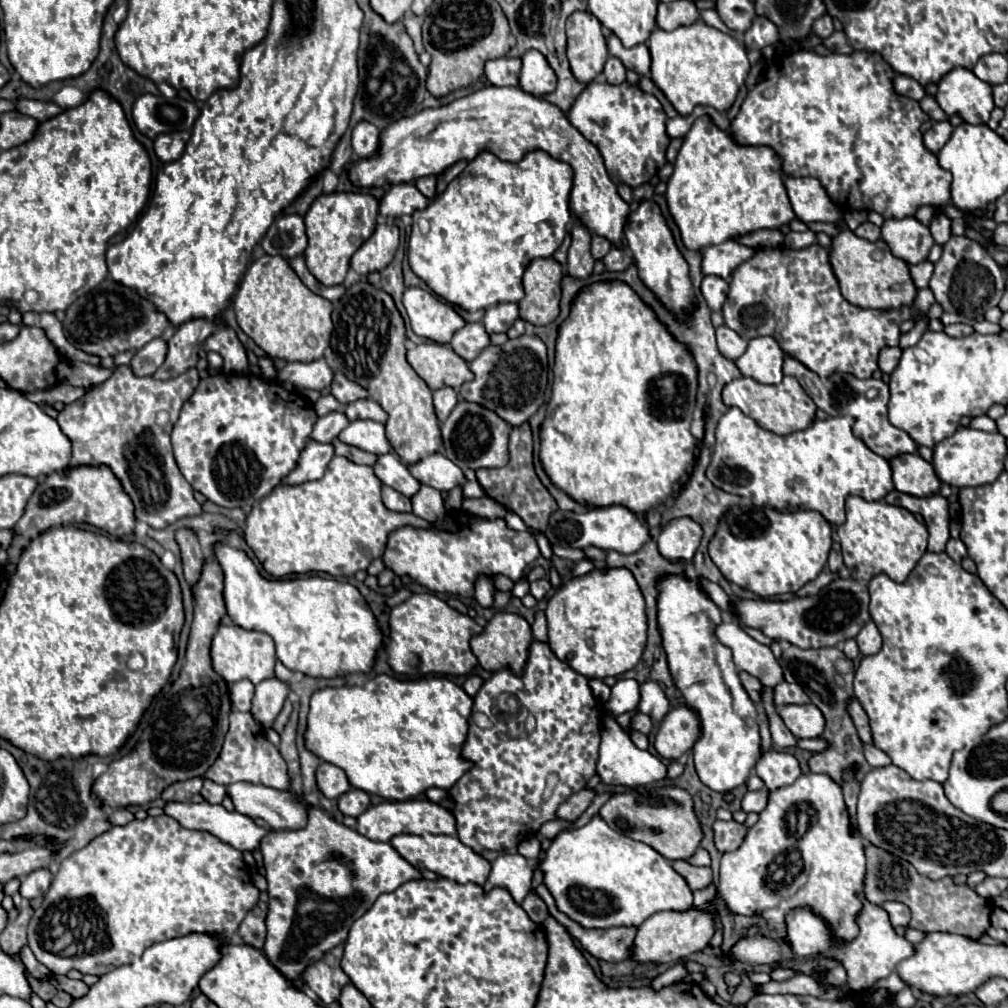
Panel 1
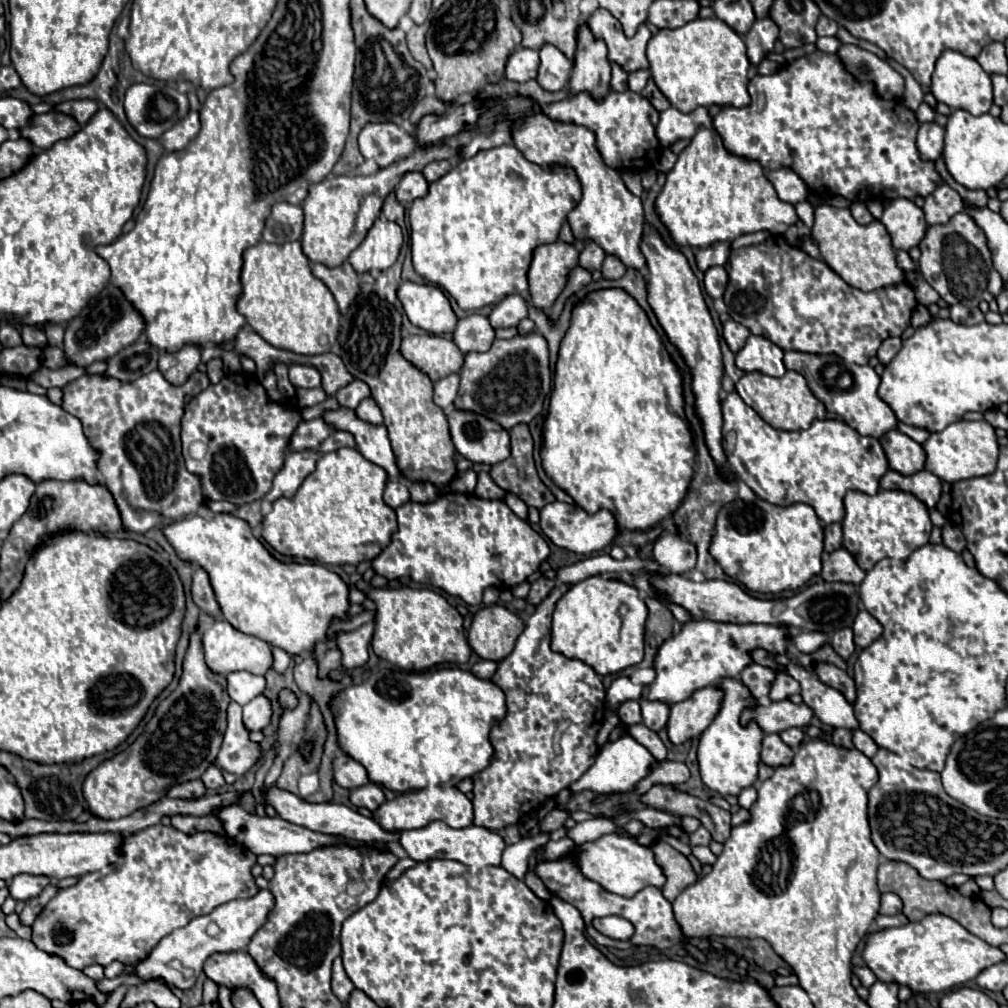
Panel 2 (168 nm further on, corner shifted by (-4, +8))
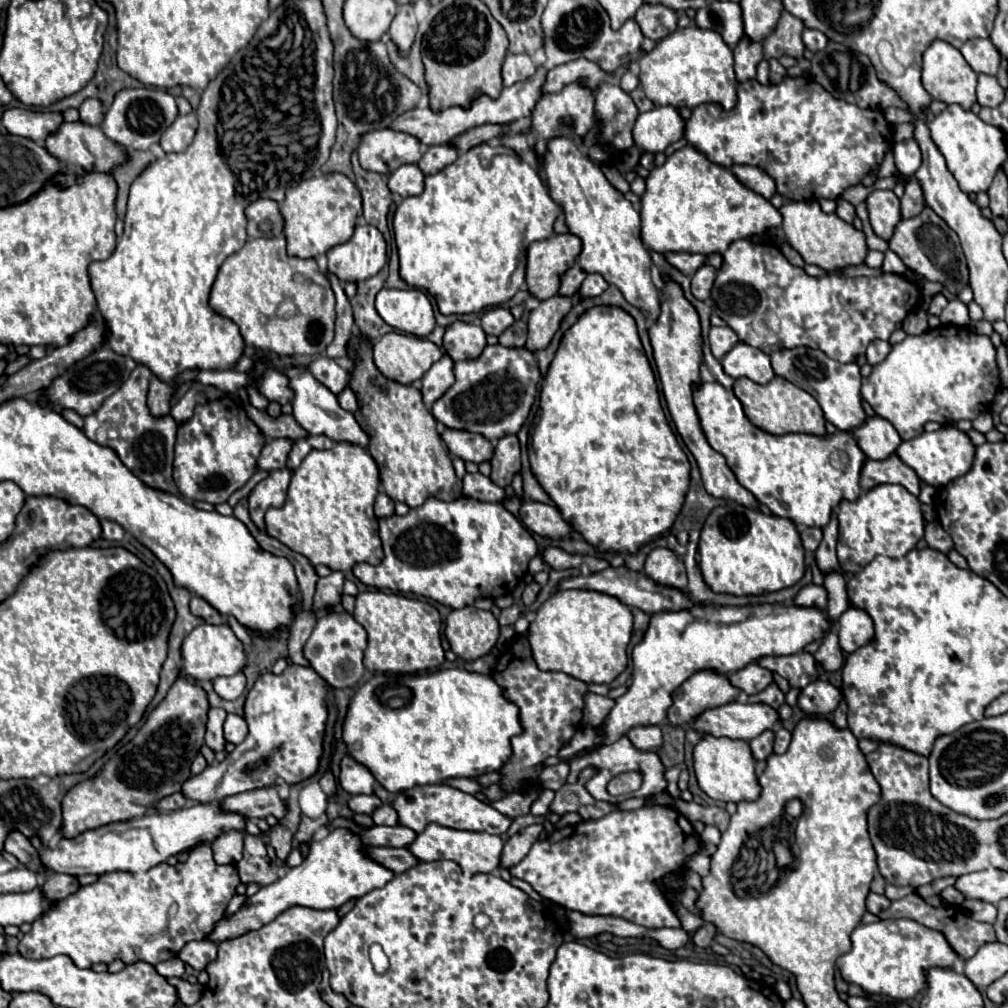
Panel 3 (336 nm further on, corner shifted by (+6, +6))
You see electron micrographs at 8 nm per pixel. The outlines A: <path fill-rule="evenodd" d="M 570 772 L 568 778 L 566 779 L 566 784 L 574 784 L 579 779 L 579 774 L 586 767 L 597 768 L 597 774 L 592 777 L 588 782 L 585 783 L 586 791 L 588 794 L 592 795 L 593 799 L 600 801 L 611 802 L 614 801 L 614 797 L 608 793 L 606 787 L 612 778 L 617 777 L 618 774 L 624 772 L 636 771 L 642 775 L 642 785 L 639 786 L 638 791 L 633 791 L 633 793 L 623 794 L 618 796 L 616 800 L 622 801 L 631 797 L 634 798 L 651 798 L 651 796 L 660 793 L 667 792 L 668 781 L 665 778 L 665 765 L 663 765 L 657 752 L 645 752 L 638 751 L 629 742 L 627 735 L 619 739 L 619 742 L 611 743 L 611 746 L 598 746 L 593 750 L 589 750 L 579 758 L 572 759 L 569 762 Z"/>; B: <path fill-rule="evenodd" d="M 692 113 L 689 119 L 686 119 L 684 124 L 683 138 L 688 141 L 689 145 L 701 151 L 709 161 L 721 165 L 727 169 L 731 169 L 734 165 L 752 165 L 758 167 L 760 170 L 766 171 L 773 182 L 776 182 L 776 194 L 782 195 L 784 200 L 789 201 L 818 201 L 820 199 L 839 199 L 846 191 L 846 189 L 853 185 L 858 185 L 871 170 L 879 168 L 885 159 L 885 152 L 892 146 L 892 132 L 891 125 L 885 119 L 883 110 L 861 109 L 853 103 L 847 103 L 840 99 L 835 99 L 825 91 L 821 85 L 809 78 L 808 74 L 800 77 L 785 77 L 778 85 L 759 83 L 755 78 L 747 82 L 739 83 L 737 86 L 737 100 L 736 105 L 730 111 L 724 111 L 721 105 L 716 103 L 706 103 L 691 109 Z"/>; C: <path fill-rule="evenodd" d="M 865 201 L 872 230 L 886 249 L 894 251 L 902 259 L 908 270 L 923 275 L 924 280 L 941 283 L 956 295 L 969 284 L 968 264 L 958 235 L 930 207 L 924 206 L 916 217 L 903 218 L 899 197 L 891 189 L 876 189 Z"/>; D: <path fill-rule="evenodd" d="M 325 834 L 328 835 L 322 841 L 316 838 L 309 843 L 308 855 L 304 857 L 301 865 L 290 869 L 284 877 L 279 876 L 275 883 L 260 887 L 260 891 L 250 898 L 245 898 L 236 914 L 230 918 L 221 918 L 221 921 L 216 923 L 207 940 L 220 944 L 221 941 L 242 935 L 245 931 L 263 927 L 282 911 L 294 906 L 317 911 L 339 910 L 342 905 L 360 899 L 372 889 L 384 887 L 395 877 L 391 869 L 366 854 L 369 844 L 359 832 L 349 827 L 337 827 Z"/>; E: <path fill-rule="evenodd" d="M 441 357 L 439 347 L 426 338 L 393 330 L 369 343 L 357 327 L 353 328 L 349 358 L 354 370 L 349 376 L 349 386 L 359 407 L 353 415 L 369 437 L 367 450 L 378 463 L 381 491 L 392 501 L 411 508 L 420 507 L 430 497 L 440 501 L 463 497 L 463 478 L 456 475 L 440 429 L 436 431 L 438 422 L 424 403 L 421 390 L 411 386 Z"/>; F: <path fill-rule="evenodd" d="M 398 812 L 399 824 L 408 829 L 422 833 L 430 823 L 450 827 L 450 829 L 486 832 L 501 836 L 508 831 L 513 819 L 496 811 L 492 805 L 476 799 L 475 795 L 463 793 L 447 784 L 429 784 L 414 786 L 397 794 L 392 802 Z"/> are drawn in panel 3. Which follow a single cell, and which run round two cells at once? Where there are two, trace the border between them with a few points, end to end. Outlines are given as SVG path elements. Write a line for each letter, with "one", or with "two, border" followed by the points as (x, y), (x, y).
A: one
B: one
C: two, border (903, 218), (892, 228), (892, 233), (887, 238), (885, 244)
D: one
E: two, border (372, 343), (371, 359), (377, 370), (385, 378), (410, 386)
F: one

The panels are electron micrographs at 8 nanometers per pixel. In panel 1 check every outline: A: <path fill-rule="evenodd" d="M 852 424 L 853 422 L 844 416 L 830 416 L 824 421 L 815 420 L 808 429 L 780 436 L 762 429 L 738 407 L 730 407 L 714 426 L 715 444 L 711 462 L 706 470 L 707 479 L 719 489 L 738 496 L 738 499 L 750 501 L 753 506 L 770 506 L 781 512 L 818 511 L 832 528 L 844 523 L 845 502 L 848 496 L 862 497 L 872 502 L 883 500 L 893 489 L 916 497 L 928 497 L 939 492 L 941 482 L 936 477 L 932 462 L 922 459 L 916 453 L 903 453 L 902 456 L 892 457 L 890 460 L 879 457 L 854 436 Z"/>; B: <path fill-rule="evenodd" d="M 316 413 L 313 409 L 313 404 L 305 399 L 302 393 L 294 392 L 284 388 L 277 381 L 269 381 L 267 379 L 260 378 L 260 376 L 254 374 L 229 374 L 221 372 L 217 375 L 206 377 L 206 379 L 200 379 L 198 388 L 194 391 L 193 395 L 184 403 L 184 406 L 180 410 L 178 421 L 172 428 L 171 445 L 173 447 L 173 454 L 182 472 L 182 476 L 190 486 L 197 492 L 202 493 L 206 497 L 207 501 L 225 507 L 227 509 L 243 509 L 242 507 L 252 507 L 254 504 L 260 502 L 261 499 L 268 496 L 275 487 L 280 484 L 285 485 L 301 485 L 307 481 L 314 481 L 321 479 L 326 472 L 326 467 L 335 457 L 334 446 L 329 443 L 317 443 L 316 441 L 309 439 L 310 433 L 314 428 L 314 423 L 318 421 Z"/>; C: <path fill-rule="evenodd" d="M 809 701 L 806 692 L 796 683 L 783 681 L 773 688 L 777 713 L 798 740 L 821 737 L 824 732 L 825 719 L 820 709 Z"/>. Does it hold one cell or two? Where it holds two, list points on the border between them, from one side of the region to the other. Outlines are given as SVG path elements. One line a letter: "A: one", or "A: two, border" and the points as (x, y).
A: two, border (889, 460), (888, 464), (894, 488)
B: two, border (309, 439), (301, 449), (294, 468), (281, 481), (282, 483)
C: two, border (809, 702), (783, 704), (778, 709)

